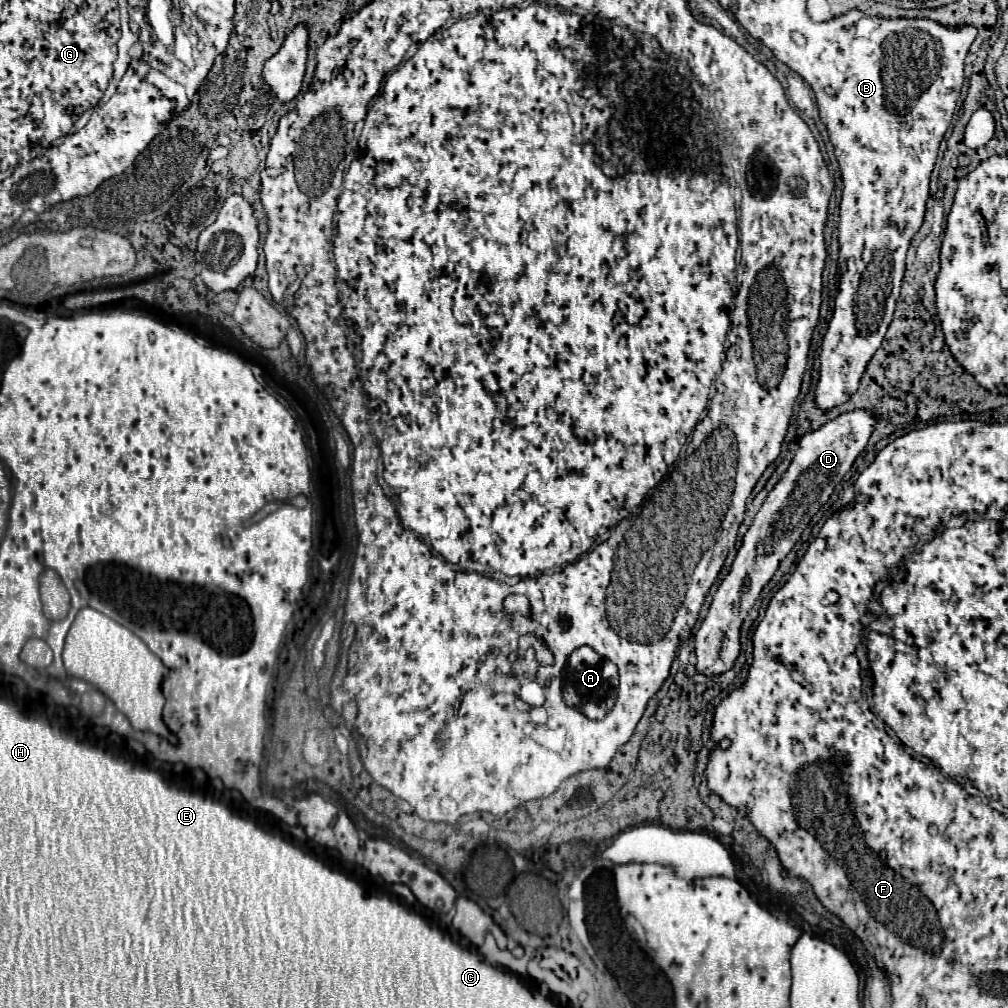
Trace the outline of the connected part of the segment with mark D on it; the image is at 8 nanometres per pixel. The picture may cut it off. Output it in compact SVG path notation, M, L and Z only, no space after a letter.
M853 410L841 414L839 418L823 424L819 430L805 434L799 442L799 450L779 480L779 484L769 492L755 522L743 536L743 544L735 556L731 572L723 578L719 590L713 596L711 608L695 634L695 656L697 670L705 676L727 672L739 656L739 628L757 602L761 590L773 578L779 562L789 554L795 542L801 538L811 516L829 500L835 486L851 470L855 458L863 452L869 442L871 432L879 414L871 410Z

